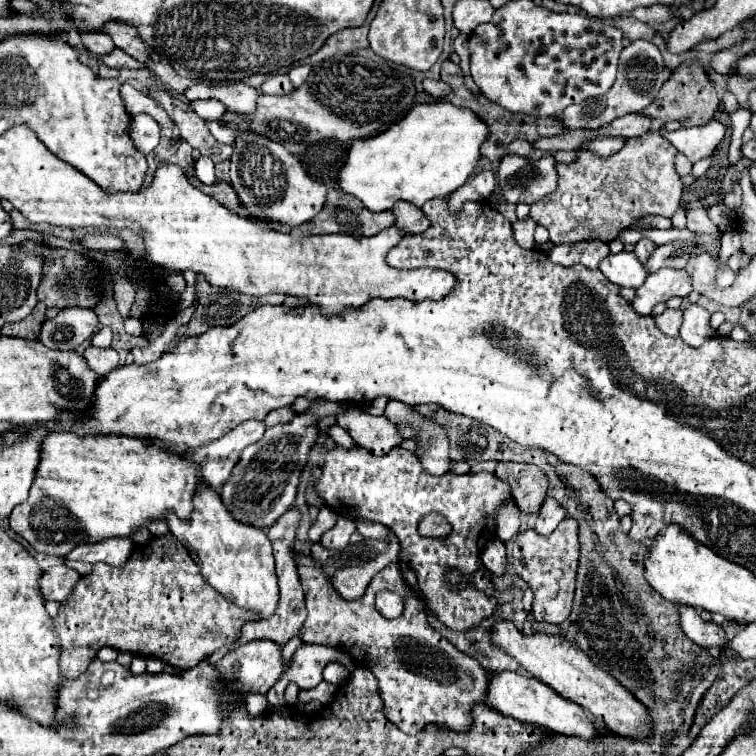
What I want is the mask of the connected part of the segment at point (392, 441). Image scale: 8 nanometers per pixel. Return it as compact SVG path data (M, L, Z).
M362 408L344 410L338 418L338 426L374 456L384 456L404 442L398 424L390 422L386 416L372 416Z

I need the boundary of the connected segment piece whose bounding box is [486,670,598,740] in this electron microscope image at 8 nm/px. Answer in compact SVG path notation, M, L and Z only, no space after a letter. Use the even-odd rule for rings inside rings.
M514 670L490 672L486 702L488 702L488 706L496 708L504 716L516 718L520 722L530 722L534 726L546 728L546 730L556 732L556 734L578 736L582 740L594 740L598 736L594 722L590 720L588 712L582 706L578 706L570 700L564 700L560 694L556 694L552 688L548 688L538 678L528 678L528 676L514 672Z

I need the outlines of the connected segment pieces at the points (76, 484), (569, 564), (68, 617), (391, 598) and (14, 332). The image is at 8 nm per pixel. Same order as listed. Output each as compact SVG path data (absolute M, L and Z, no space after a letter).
M248 420L216 442L210 442L208 446L198 448L194 452L188 450L186 456L164 452L142 438L76 436L74 432L48 432L48 436L44 436L44 444L40 446L40 464L36 466L36 476L30 488L30 496L26 502L18 504L12 510L10 528L16 534L20 534L30 546L34 546L38 552L64 558L74 546L82 542L96 542L112 536L128 538L134 528L146 526L146 522L152 518L162 518L166 510L174 510L182 520L186 520L192 512L192 498L198 484L196 474L204 474L206 476L204 480L212 488L216 490L222 488L232 468L236 466L240 452L246 446L258 442L264 436L264 430L266 430L264 422Z
M566 518L550 536L540 536L534 530L526 530L516 536L512 546L514 572L528 582L534 592L532 616L536 622L550 622L560 624L572 612L572 598L574 598L574 584L576 584L576 570L578 570L578 522L574 518Z
M172 534L154 536L146 544L136 544L132 556L120 568L96 564L88 576L78 580L72 596L62 602L62 608L54 618L62 648L60 672L64 678L78 678L96 658L96 652L104 646L116 648L118 652L140 654L144 658L160 658L170 666L190 670L220 646L234 644L240 638L242 624L252 620L262 620L262 616L256 616L256 612L244 612L244 608L224 600L224 596L206 584L206 580L198 574L198 566L190 558L188 550Z
M380 591L376 594L375 606L384 618L398 618L404 610L404 596L394 591Z
M38 302L36 308L30 312L30 316L26 316L24 320L20 320L20 322L16 322L16 324L4 324L4 328L2 328L2 336L34 340L34 338L38 336L38 332L40 332L42 310L46 310L46 306Z

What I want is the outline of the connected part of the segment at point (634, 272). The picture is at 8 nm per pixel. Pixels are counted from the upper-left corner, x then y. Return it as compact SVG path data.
M626 250L620 254L606 256L600 262L600 270L612 284L624 286L624 288L638 288L648 276L640 260L632 252L626 252Z

